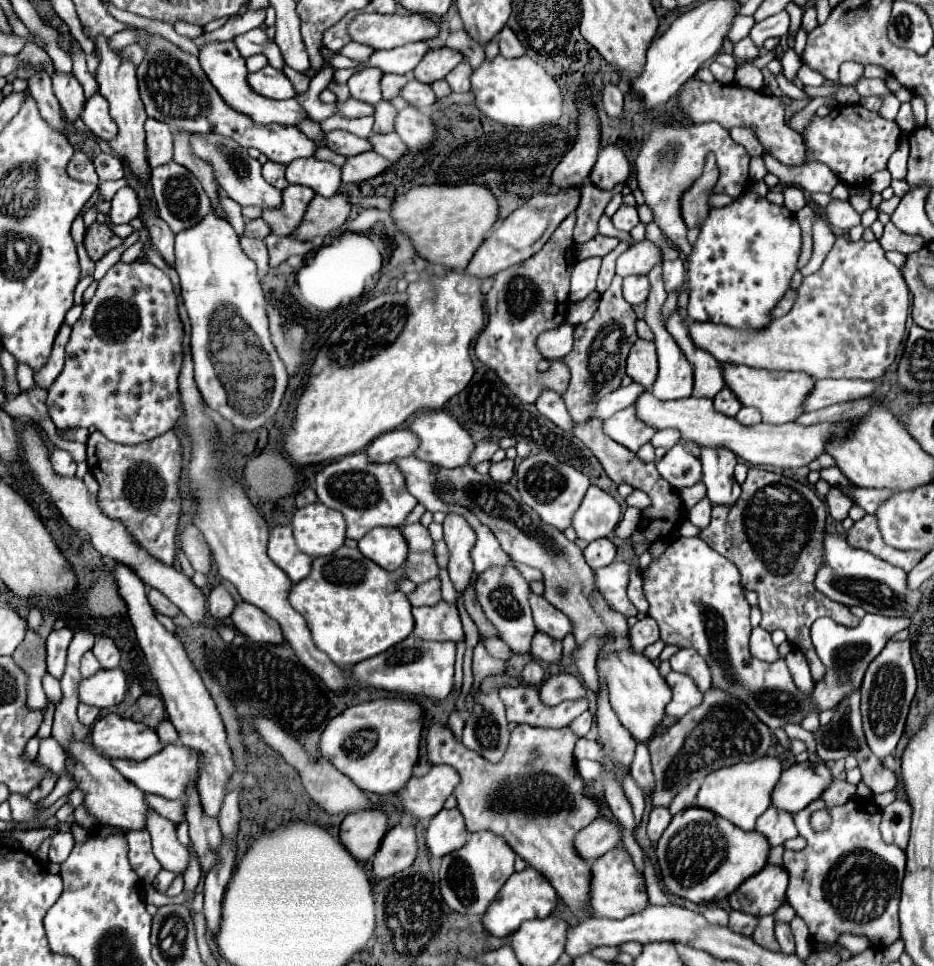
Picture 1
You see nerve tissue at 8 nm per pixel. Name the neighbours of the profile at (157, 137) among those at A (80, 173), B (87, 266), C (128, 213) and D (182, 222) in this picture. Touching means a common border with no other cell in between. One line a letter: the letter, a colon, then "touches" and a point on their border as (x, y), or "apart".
A: apart
B: apart
C: apart
D: touches (162, 164)

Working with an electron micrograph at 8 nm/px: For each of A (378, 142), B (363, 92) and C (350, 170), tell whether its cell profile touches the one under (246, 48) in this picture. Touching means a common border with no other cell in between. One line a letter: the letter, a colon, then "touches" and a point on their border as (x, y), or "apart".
A: apart
B: apart
C: apart

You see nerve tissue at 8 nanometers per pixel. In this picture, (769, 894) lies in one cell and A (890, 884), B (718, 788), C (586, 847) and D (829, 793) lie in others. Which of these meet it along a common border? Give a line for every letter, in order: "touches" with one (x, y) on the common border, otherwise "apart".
A: touches (787, 881)
B: apart
C: apart
D: apart

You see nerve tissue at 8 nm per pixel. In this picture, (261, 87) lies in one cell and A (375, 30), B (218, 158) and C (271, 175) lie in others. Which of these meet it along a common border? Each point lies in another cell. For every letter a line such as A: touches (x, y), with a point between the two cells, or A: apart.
A: apart
B: apart
C: apart

